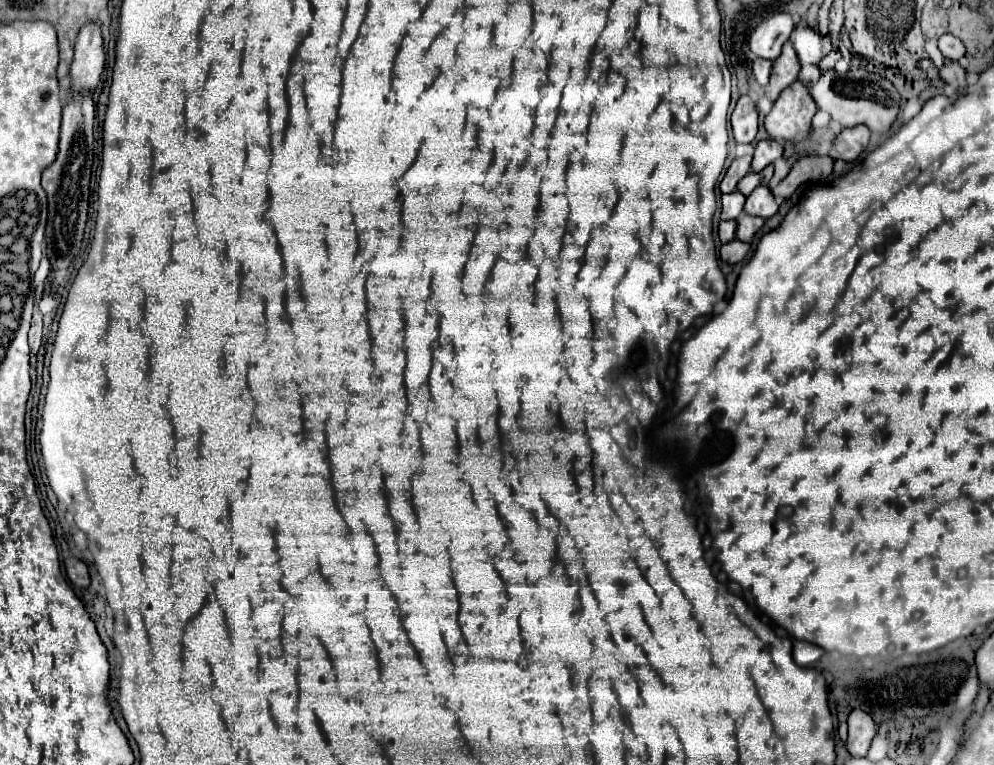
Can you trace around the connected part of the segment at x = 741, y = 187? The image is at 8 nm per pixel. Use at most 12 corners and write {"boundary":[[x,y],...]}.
{"boundary":[[773,164],[749,174],[737,184],[737,190],[749,196],[759,184],[773,176]]}

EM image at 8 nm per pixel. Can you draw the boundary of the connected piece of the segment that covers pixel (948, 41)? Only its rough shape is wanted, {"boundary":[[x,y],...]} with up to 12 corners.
{"boundary":[[943,34],[939,38],[939,50],[947,58],[965,56],[961,40]]}

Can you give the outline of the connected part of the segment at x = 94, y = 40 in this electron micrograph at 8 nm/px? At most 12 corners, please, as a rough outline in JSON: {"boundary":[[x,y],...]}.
{"boundary":[[87,22],[75,44],[71,84],[93,90],[105,66],[99,22]]}

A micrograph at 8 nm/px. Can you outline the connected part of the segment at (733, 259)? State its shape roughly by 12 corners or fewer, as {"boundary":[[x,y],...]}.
{"boundary":[[731,240],[723,244],[721,260],[737,264],[747,256],[749,244]]}

